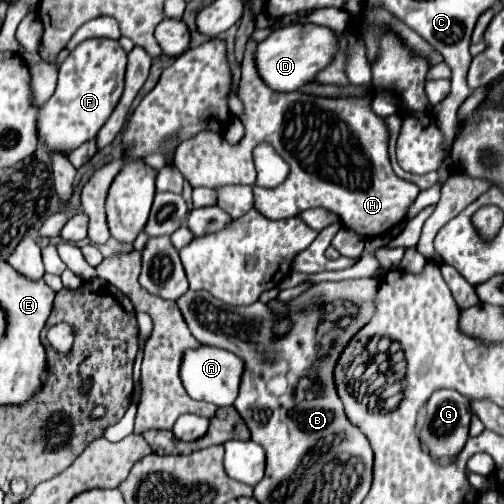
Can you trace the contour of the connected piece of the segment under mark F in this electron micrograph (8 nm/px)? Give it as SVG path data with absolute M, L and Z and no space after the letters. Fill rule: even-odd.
M91 38L69 52L59 66L55 94L39 110L39 136L45 138L49 152L67 154L97 136L123 94L125 66L127 54L117 40Z

